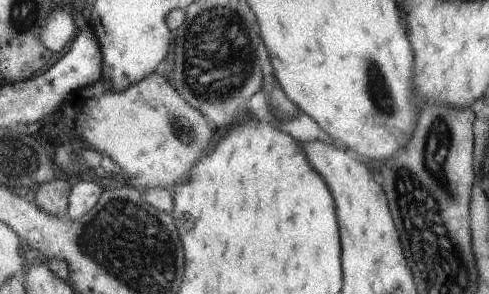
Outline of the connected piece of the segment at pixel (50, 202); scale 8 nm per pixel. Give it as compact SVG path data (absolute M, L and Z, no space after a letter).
M60 174L57 179L37 188L34 204L49 215L65 218L71 188L67 176Z

